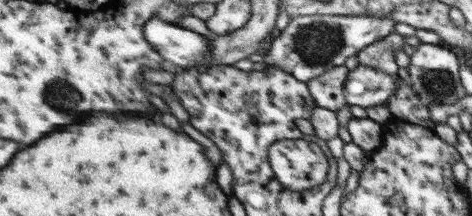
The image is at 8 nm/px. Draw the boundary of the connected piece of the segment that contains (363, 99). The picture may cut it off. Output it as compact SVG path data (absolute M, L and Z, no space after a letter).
M358 65L350 70L346 79L346 99L349 106L375 106L388 102L402 82L396 74L386 74L368 66Z

